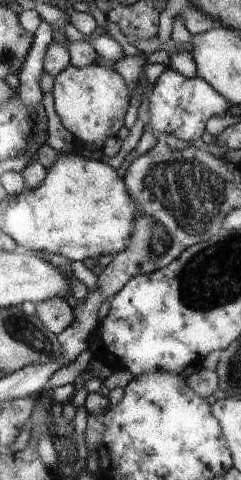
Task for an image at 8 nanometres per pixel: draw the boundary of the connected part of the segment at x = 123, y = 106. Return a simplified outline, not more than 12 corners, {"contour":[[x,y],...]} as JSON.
{"contour":[[111,65],[65,67],[55,111],[75,142],[101,147],[136,101]]}

